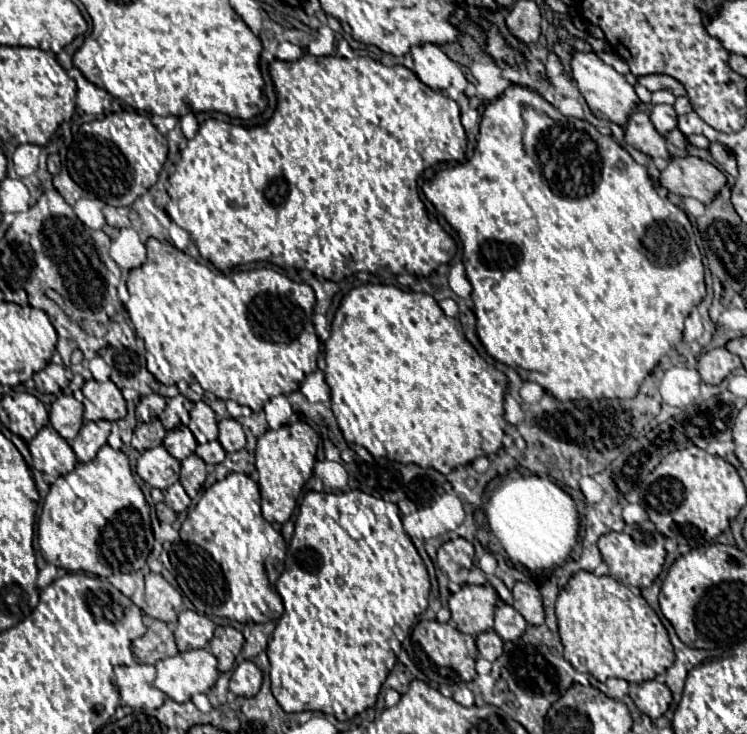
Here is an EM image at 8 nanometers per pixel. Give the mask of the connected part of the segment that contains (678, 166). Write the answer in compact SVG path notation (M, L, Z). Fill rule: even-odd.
M670 156L668 166L660 172L660 184L668 192L692 196L702 204L708 204L722 190L726 178L716 166L702 158Z

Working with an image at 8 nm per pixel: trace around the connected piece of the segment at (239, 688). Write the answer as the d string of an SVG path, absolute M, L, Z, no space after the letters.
M244 660L236 666L232 678L230 678L230 692L234 692L236 696L256 696L258 694L258 688L262 684L262 672L260 668L250 662L250 660Z

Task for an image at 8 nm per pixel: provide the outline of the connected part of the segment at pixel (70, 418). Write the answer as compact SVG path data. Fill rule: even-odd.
M72 394L58 396L50 406L50 424L64 438L74 440L84 424L84 406Z

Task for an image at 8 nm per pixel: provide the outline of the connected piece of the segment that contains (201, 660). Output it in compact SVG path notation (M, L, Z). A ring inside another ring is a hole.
M206 648L188 650L188 652L180 652L176 656L158 660L156 662L156 670L158 670L158 676L154 680L154 686L158 690L162 690L166 696L170 696L172 700L176 700L176 702L188 702L194 694L208 692L216 684L216 678L218 678L216 658Z

